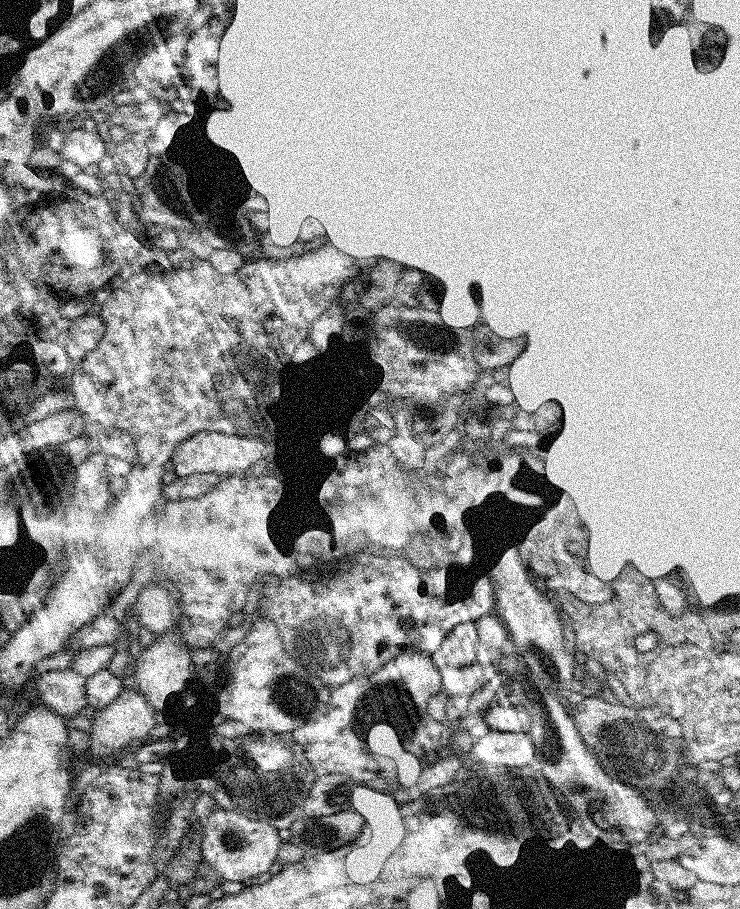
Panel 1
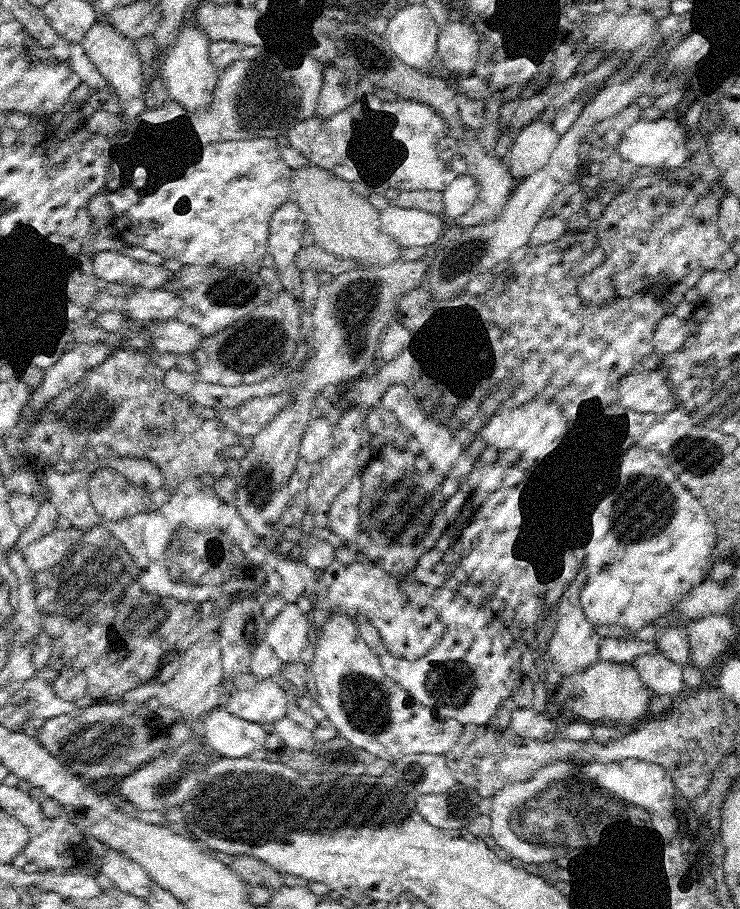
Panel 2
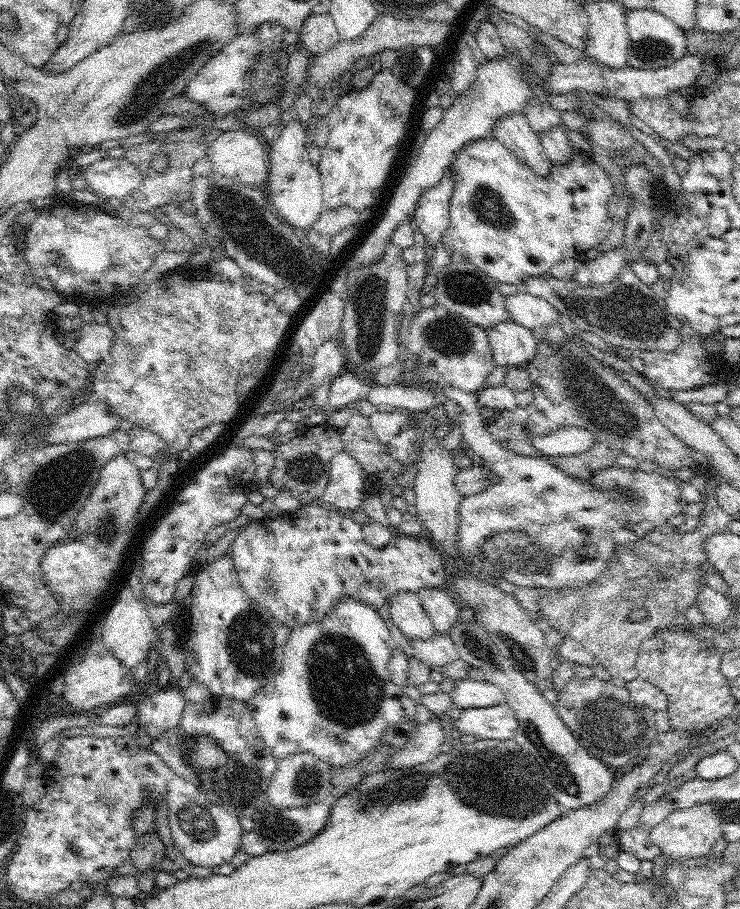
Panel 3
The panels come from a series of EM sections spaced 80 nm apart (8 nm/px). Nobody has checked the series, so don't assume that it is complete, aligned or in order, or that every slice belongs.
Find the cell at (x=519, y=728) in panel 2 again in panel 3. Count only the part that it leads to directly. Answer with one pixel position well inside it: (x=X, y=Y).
(x=165, y=710)

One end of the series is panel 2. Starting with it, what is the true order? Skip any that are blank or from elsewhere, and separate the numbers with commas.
2, 3, 1

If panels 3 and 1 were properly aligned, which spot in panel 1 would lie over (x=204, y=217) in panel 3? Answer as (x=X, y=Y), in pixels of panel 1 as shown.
(x=151, y=187)

